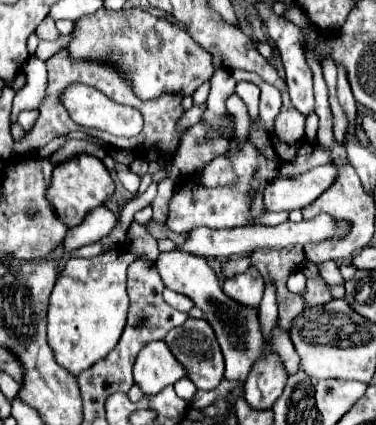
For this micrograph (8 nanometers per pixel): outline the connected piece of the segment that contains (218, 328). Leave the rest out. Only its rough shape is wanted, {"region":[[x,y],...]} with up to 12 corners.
{"region":[[160,253],[168,289],[216,331],[226,379],[244,381],[266,349],[258,311],[232,303],[204,257]]}

